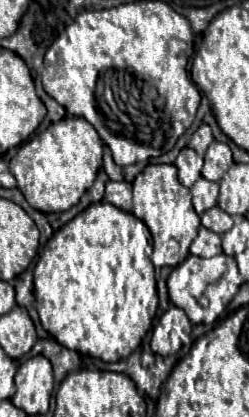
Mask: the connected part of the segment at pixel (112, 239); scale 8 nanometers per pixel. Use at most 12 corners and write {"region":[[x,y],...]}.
{"region":[[107,201],[47,243],[33,307],[63,347],[129,357],[151,231]]}

